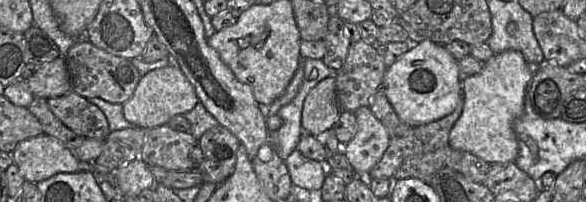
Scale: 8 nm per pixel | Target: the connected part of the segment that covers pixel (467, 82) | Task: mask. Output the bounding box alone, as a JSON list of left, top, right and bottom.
[449,50,534,162]

